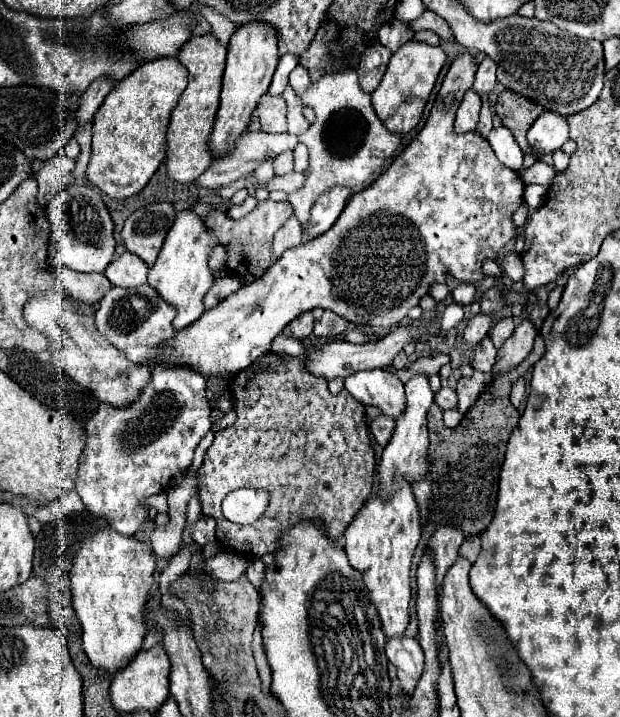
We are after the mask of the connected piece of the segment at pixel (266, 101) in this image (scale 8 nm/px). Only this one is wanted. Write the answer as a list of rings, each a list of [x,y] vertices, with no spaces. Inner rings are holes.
[[[265,94],[259,100],[257,106],[257,116],[261,120],[263,132],[287,132],[287,120],[285,120],[285,112],[287,112],[287,104],[285,98],[281,94]]]

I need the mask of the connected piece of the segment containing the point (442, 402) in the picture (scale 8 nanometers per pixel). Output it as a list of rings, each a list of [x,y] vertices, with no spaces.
[[[441,388],[437,394],[435,394],[435,404],[441,408],[441,410],[449,410],[449,408],[457,408],[457,394],[453,388]]]

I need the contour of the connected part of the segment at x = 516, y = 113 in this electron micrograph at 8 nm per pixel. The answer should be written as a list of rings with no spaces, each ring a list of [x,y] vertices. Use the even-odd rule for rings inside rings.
[[[503,90],[497,96],[497,116],[501,118],[503,126],[507,126],[513,132],[515,142],[525,150],[525,134],[531,128],[533,120],[543,112],[539,104],[533,100],[527,100],[525,96],[513,92],[513,90]]]

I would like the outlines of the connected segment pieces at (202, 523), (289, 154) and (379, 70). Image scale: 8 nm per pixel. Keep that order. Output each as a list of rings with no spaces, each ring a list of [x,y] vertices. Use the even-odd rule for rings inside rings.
[[[201,516],[195,524],[193,524],[193,532],[191,532],[191,538],[199,544],[199,546],[205,546],[209,542],[215,542],[215,520],[209,518],[209,516]]]
[[[287,150],[275,158],[275,174],[287,174],[293,170],[293,151]]]
[[[371,42],[365,48],[365,52],[361,54],[361,60],[357,64],[359,86],[365,92],[371,94],[379,86],[379,82],[383,80],[383,74],[387,70],[389,58],[391,58],[391,52],[385,46],[381,46],[379,42]]]

